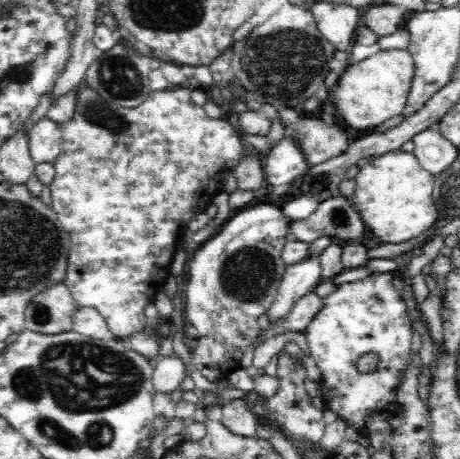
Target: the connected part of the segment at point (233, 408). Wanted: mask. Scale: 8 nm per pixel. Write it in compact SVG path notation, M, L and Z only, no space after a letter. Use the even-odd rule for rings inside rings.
M233 399L230 403L222 404L221 423L229 431L246 437L255 437L258 426L257 416L251 411L247 400Z

